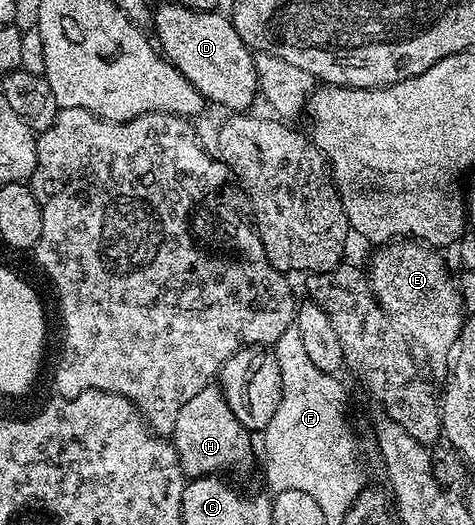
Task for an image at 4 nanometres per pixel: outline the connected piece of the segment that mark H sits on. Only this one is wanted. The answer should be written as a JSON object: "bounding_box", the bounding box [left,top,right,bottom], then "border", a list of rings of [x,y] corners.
{"bounding_box":[173,386,252,477],"border":[[[208,386],[201,394],[193,394],[193,398],[181,406],[181,414],[177,414],[173,443],[184,477],[227,474],[223,472],[230,468],[245,467],[251,460],[251,440],[252,433],[243,428],[233,410],[229,410],[229,402],[225,402],[223,389],[218,386]]]}

